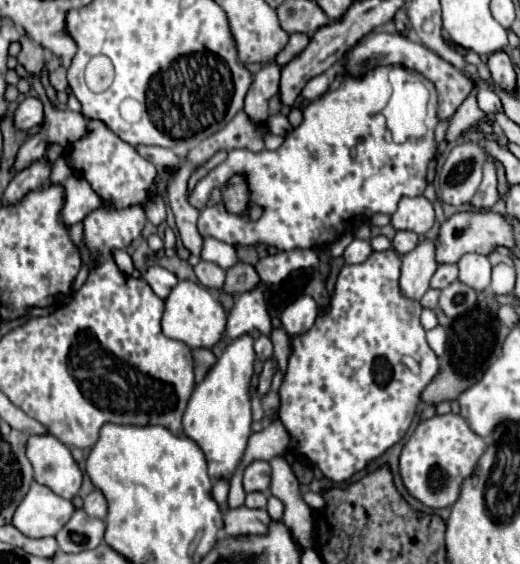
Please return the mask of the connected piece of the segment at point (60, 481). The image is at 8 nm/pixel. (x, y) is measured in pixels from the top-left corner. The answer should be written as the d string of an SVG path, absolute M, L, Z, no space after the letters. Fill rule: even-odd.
M44 433L44 435L30 435L28 437L28 443L26 443L26 455L34 467L34 479L40 483L40 485L46 485L50 487L56 495L64 497L64 499L72 499L78 489L80 489L80 483L82 483L82 473L80 473L80 467L78 463L74 461L70 449L60 443L56 437L52 437L50 433Z

